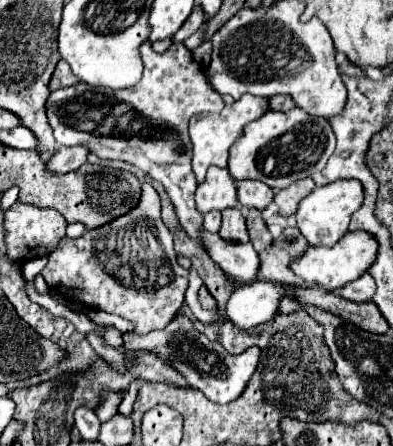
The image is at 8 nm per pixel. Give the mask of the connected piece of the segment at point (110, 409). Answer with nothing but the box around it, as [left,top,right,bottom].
[98,393,120,421]

